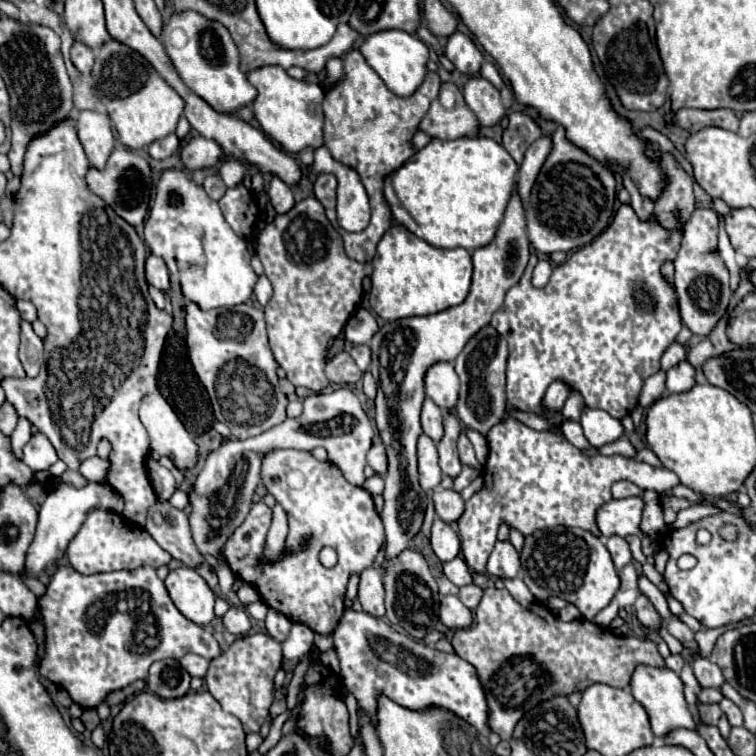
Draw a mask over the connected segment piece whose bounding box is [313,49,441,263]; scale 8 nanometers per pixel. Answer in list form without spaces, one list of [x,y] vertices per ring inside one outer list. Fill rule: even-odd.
[[[351,49],[343,57],[343,79],[333,83],[325,91],[323,99],[323,111],[325,111],[325,147],[329,147],[335,161],[351,167],[359,173],[361,183],[369,195],[371,203],[371,221],[361,233],[347,233],[339,227],[335,217],[335,201],[337,201],[337,177],[335,175],[319,175],[315,181],[315,197],[323,203],[325,213],[331,221],[331,225],[337,229],[337,233],[345,241],[345,251],[351,259],[359,263],[369,263],[375,257],[375,247],[381,241],[383,233],[393,223],[393,213],[383,197],[383,183],[385,177],[399,169],[413,153],[413,135],[419,131],[419,121],[427,113],[431,101],[437,97],[441,87],[437,73],[427,73],[421,87],[409,95],[409,97],[397,97],[393,95],[381,77],[367,65],[365,57]]]

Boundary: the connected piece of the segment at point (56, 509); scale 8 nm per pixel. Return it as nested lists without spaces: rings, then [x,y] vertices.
[[[63,483],[55,491],[51,491],[47,495],[47,499],[43,501],[43,505],[39,507],[37,533],[35,533],[31,547],[27,549],[27,561],[25,561],[25,573],[23,575],[25,577],[39,577],[49,563],[59,561],[65,555],[65,549],[67,549],[71,537],[75,537],[75,533],[79,531],[79,527],[87,519],[87,513],[95,511],[95,509],[107,509],[113,513],[121,513],[123,499],[119,497],[119,493],[115,493],[105,483],[89,483],[83,489],[75,489],[75,487]]]

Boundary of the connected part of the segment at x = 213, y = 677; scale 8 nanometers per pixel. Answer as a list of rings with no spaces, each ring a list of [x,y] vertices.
[[[267,633],[239,637],[221,657],[211,661],[205,677],[207,689],[227,713],[233,713],[243,723],[245,733],[259,731],[267,719],[273,703],[273,677],[281,669],[281,661],[281,643]]]

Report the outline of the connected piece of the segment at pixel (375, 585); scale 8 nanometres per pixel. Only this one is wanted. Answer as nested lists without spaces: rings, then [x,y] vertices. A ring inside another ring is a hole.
[[[369,567],[359,575],[359,595],[357,599],[363,605],[363,611],[371,613],[373,617],[383,617],[385,615],[385,593],[383,593],[383,583],[381,583],[383,571],[379,567]]]

